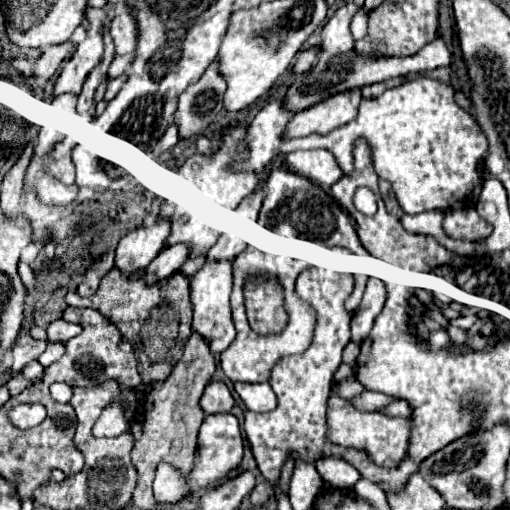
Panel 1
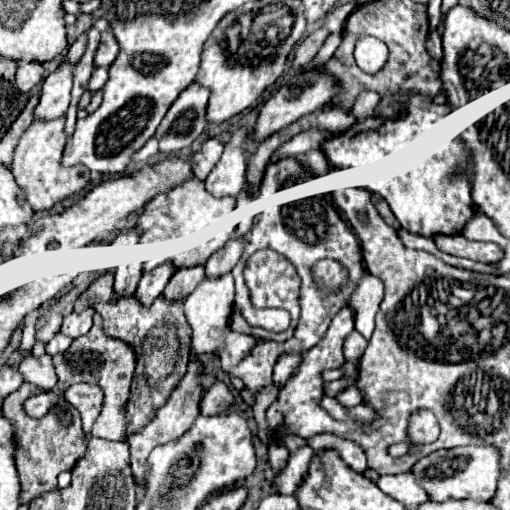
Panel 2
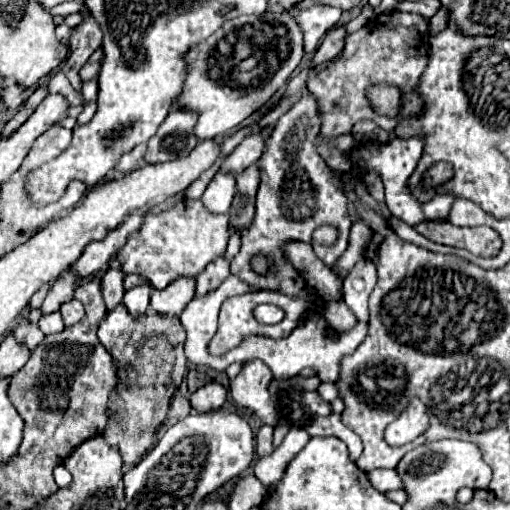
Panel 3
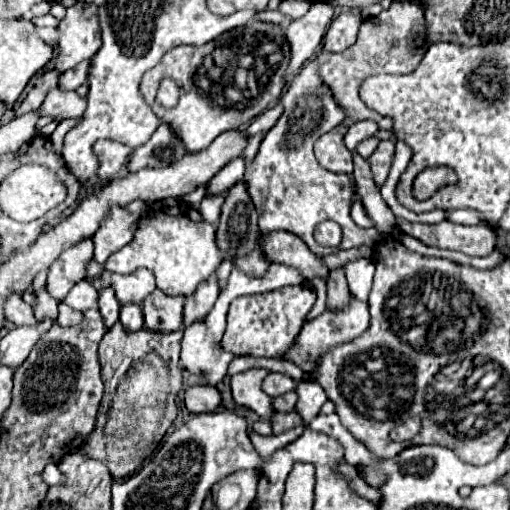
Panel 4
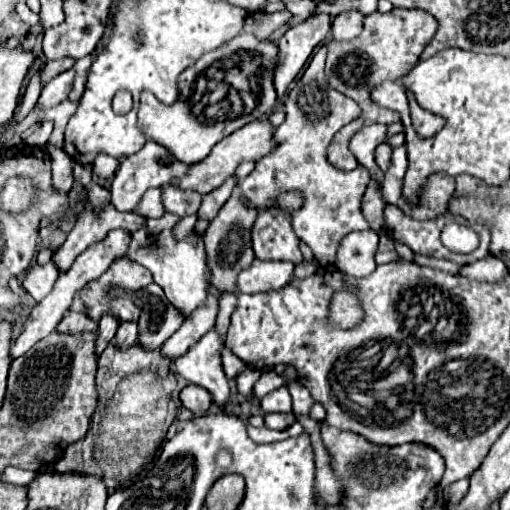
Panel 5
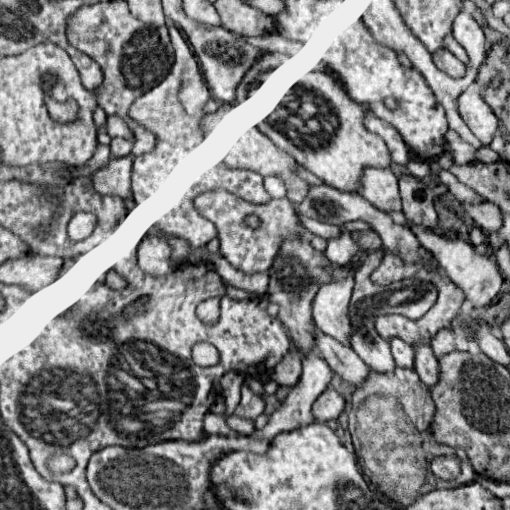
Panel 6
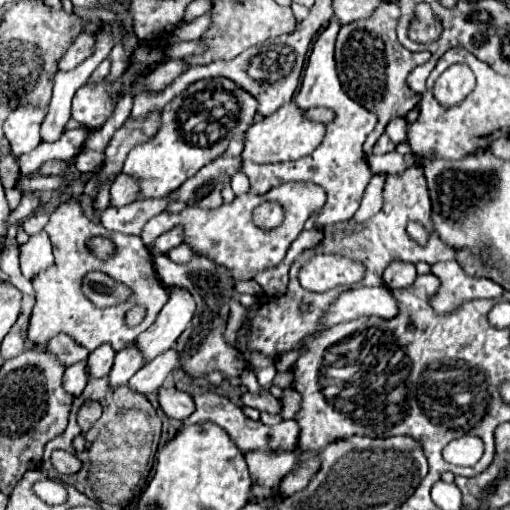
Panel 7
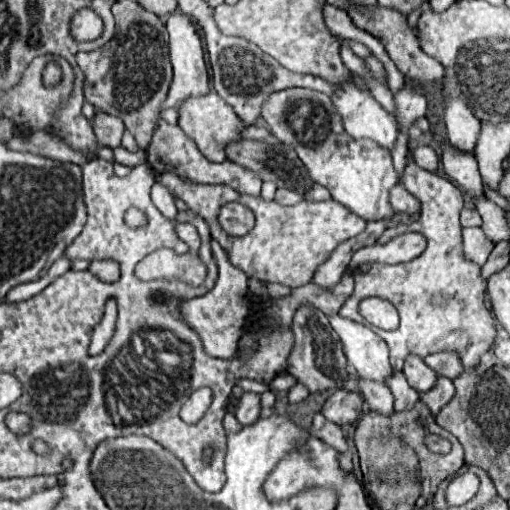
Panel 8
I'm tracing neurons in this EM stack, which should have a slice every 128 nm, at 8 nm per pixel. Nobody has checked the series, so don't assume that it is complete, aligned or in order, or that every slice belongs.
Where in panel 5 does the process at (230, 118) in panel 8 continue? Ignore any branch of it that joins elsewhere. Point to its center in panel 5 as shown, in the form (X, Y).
(256, 140)

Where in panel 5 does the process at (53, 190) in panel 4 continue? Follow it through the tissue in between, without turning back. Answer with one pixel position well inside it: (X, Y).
(18, 194)

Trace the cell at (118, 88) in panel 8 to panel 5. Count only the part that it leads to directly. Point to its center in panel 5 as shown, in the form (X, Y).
(389, 48)

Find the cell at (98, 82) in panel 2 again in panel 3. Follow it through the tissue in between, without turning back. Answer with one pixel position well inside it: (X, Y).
(90, 91)

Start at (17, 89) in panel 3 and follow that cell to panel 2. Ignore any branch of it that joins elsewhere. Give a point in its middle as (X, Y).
(29, 75)

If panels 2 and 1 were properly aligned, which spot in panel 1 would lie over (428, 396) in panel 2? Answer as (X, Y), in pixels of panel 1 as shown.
(422, 395)

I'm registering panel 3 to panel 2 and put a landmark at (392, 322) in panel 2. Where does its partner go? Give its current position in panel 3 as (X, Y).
(389, 314)

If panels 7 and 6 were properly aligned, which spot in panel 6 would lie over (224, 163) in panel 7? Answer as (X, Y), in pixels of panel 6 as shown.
(294, 173)

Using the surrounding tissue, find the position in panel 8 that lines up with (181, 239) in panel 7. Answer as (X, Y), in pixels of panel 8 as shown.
(328, 239)

